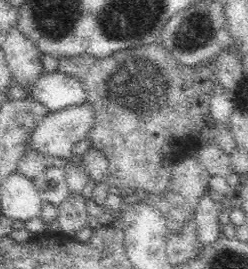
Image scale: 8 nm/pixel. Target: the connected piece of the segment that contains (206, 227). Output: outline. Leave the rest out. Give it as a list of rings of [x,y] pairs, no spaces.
[[[205,192],[200,197],[196,211],[195,223],[197,224],[197,238],[201,247],[214,243],[218,238],[222,237],[220,232],[221,223],[218,215],[221,211],[221,205],[208,196],[209,192]]]

